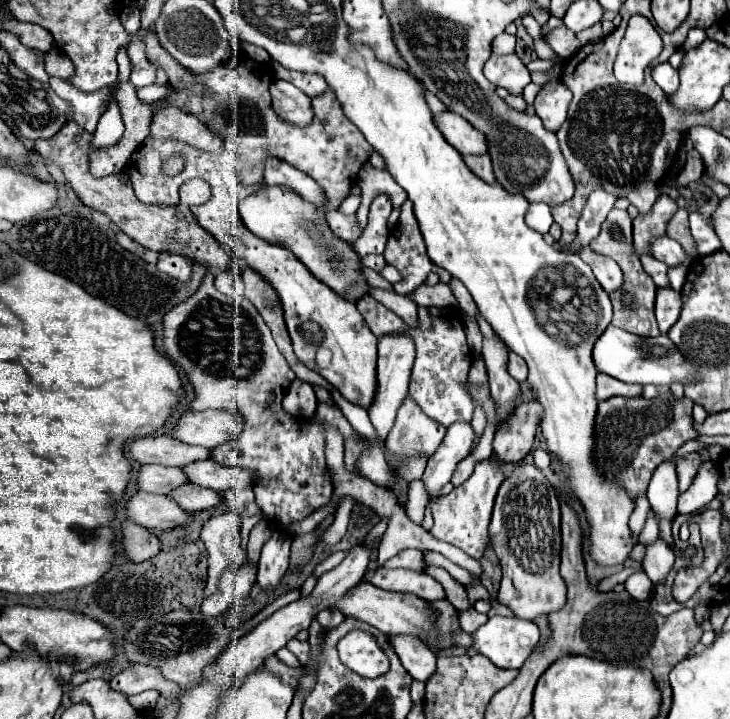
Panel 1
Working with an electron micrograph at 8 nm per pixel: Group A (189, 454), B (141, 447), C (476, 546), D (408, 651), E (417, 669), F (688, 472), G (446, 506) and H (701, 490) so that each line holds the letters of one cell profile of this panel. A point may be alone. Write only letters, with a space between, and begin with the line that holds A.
A B
C G
D E
F
H

